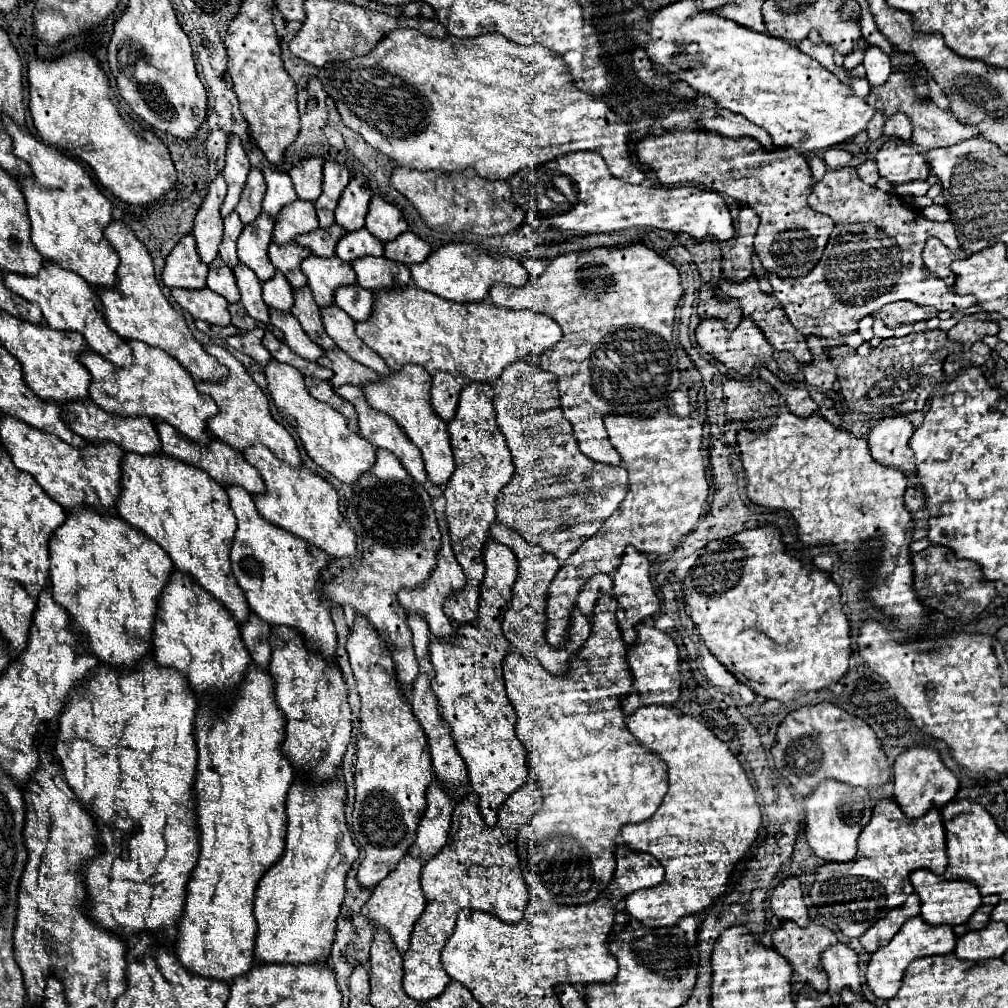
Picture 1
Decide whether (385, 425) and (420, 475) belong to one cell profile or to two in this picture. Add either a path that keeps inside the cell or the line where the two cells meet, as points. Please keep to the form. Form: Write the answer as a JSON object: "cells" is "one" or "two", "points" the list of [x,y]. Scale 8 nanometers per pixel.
{"cells":"one","points":[[400,441],[407,455],[411,466]]}

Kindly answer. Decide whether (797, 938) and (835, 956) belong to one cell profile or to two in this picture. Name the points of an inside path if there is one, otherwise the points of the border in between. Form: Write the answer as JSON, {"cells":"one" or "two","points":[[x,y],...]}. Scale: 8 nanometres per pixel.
{"cells":"two","points":[[828,992],[829,979],[820,961],[821,954],[832,945],[839,943]]}

